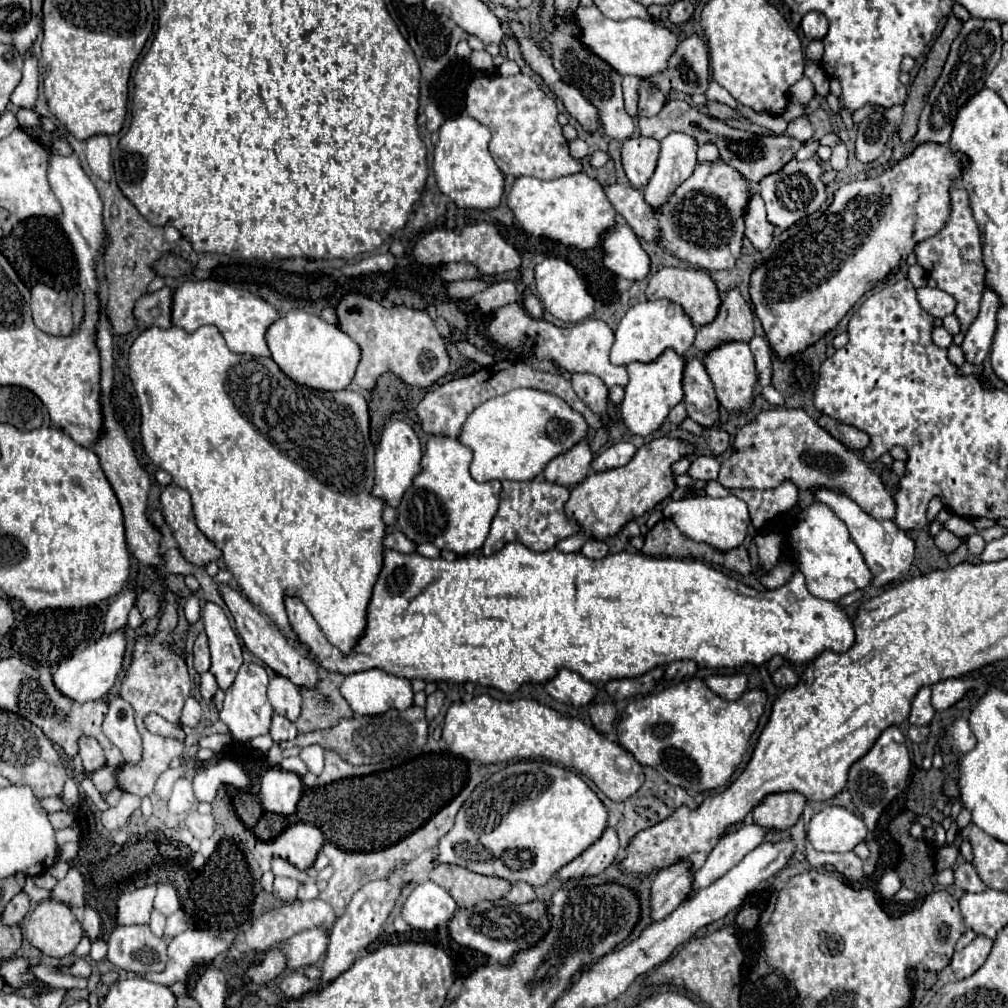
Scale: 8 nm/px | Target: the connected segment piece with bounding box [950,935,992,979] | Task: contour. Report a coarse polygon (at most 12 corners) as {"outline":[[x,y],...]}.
{"outline":[[978,935],[952,957],[952,971],[966,979],[978,971],[992,949],[992,941]]}

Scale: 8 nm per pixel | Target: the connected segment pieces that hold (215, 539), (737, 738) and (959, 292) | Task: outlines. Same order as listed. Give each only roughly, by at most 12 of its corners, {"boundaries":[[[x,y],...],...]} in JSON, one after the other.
{"boundaries":[[[216,327],[130,347],[142,445],[240,591],[350,653],[382,569],[366,399]],[[690,677],[616,729],[640,765],[702,793],[730,781],[768,697]],[[964,187],[950,219],[914,253],[958,301],[962,331],[978,315],[986,267]]]}

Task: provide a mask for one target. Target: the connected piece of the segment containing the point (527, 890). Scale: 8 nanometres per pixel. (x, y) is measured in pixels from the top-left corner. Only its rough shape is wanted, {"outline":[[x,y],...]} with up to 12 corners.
{"outline":[[514,883],[506,899],[510,903],[534,901],[528,883]]}

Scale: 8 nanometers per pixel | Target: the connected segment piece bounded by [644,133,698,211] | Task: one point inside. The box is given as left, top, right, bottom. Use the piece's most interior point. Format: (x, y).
(677, 160)

